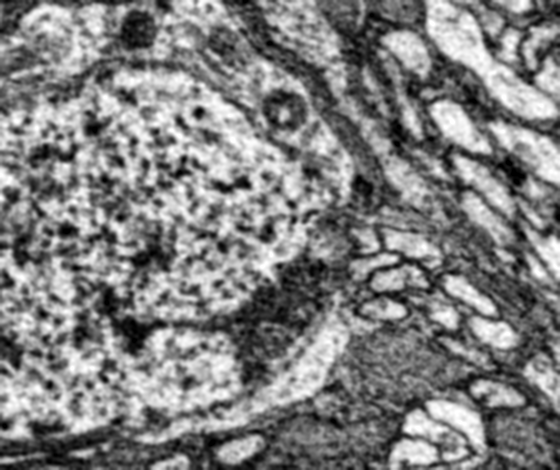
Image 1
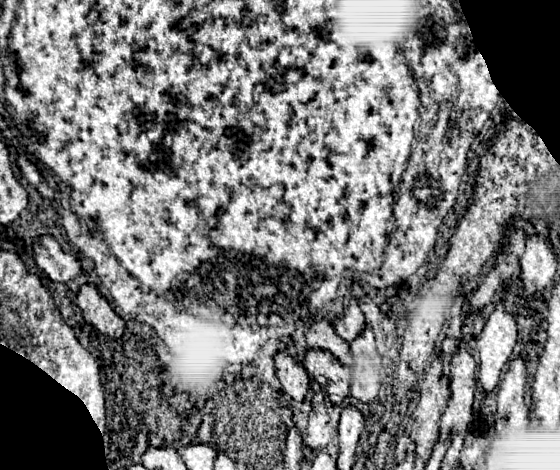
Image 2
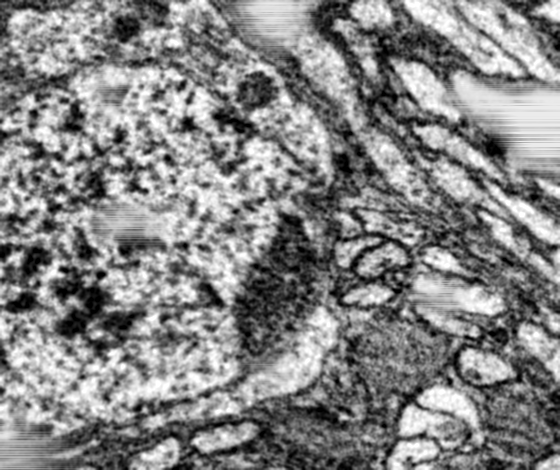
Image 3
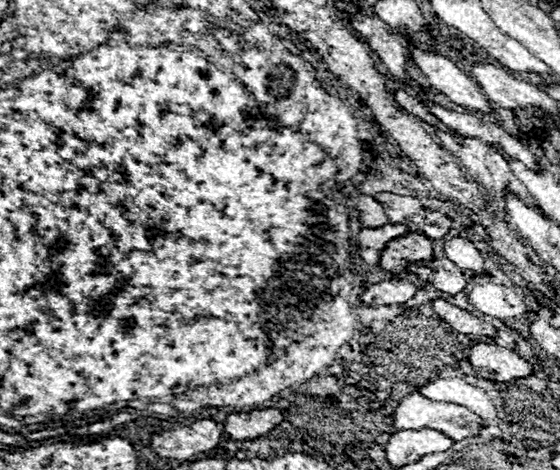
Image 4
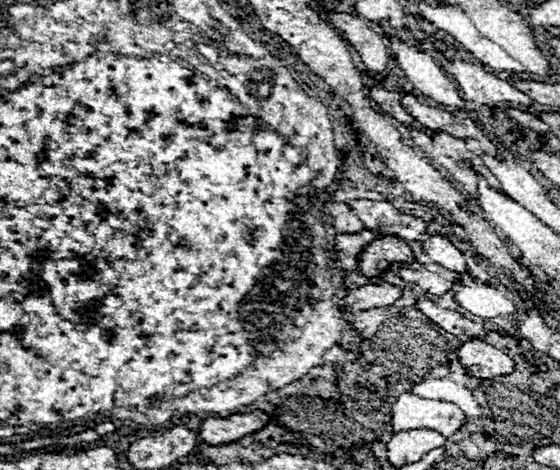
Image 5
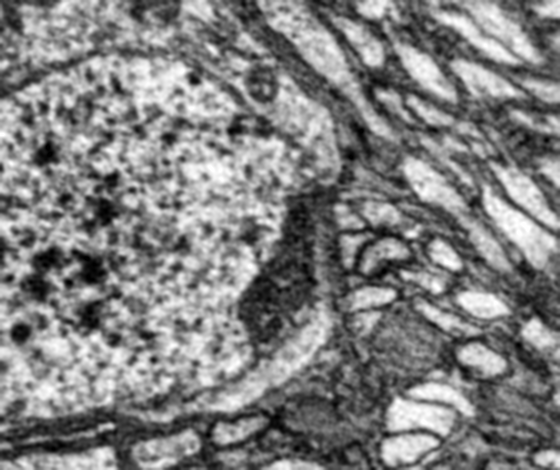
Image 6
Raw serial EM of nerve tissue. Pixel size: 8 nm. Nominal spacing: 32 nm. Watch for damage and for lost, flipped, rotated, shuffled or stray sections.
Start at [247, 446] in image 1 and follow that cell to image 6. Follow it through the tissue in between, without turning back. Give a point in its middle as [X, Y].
[225, 433]

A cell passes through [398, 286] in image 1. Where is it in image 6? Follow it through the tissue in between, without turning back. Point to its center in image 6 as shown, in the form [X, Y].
[376, 255]

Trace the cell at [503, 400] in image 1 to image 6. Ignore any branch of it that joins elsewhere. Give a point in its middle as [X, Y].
[476, 358]

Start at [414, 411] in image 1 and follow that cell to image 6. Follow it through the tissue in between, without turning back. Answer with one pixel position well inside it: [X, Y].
[399, 416]

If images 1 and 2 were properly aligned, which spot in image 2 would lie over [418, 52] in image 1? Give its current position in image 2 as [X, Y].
[538, 281]

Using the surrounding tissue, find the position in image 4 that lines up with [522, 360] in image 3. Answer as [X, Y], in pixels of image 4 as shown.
[541, 360]

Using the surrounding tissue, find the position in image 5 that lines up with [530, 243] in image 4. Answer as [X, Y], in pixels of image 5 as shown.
[514, 242]

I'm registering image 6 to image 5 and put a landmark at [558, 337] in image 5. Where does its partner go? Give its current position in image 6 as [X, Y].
[558, 341]

